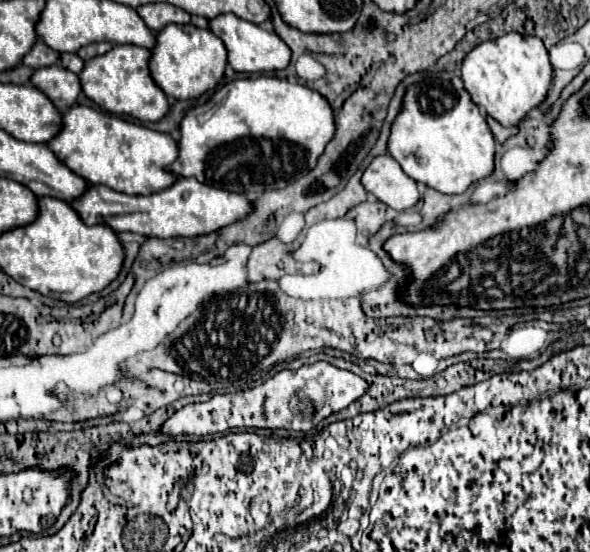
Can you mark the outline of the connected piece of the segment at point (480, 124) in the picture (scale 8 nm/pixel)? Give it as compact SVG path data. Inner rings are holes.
M432 75L416 85L412 85L406 91L404 107L392 125L388 153L400 163L404 173L410 175L412 179L416 179L418 183L424 183L440 193L448 193L448 195L458 193L460 195L476 181L490 177L494 173L496 141L494 141L494 135L492 135L484 115L480 113L480 107L472 101L470 93L462 87L460 79L456 75L448 75L448 77Z

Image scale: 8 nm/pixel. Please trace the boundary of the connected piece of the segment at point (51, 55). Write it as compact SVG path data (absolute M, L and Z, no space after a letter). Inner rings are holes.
M36 41L36 45L32 47L32 51L22 59L22 65L28 65L28 67L48 67L48 65L56 65L60 63L60 53L50 49L48 45L44 45L44 41Z

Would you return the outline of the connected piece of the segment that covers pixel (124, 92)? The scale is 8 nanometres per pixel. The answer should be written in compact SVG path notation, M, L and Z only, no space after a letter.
M116 45L106 55L94 57L80 73L84 95L114 115L130 115L140 121L160 121L170 111L170 103L166 93L152 81L148 57L150 49L138 45Z

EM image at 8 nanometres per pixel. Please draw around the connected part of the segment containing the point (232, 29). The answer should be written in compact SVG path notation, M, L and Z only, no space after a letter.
M232 13L220 15L210 21L210 31L216 33L226 49L228 49L228 63L232 69L242 71L242 73L262 73L262 71L278 71L286 69L292 57L290 47L272 31L266 31L260 25L254 25L250 21L244 21Z

